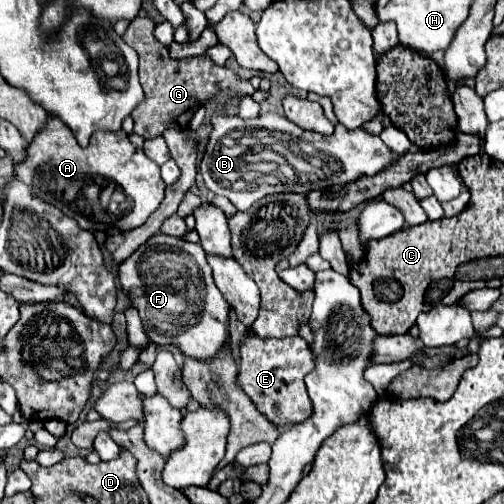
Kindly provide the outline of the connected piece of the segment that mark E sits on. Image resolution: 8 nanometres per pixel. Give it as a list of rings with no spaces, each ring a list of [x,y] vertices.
[[[247,332],[241,338],[239,346],[239,372],[237,386],[251,398],[255,408],[275,426],[285,428],[297,422],[303,422],[311,416],[311,402],[305,390],[305,374],[313,368],[313,356],[309,344],[301,336],[291,338],[259,338],[249,336]]]

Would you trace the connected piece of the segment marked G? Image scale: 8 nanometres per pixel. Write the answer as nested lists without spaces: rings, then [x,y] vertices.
[[[135,18],[123,34],[123,40],[139,54],[139,78],[145,92],[145,100],[139,102],[139,106],[131,114],[135,120],[135,134],[143,136],[145,140],[161,136],[173,122],[175,126],[179,126],[179,120],[191,118],[195,108],[201,106],[201,102],[213,98],[219,88],[229,88],[229,98],[237,94],[251,96],[255,92],[255,88],[247,80],[241,80],[233,70],[225,66],[217,66],[207,54],[171,60],[169,50],[155,40],[153,28],[155,24],[149,18]]]

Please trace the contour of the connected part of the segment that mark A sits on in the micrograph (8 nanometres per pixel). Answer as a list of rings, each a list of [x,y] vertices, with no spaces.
[[[49,116],[47,126],[29,144],[27,160],[23,164],[19,164],[17,176],[27,186],[31,186],[41,200],[57,206],[67,216],[75,218],[79,228],[91,230],[91,232],[111,230],[111,228],[119,228],[121,232],[133,230],[133,228],[141,226],[159,208],[159,204],[163,202],[163,196],[165,196],[165,182],[161,180],[159,166],[151,158],[147,158],[141,148],[135,148],[129,142],[129,136],[125,130],[117,130],[117,132],[99,130],[91,136],[89,146],[81,148],[75,140],[73,132],[55,116]]]

